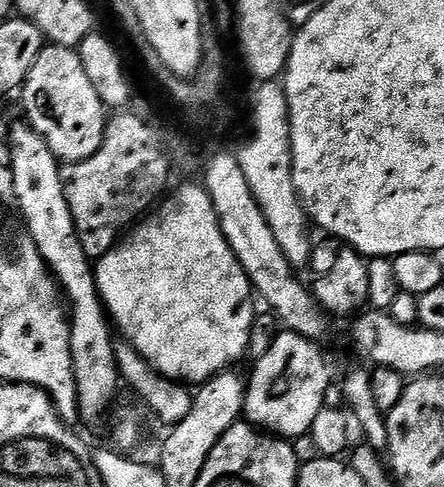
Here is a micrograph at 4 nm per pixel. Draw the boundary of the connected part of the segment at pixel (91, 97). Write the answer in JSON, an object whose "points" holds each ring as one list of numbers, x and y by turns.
{"points":[[45,45,24,81,23,94,28,125,44,137,50,152,61,163,81,162,98,152,104,139,106,107,94,92,94,84,90,84,90,76,86,76,86,68,82,68,79,53,73,47]]}

